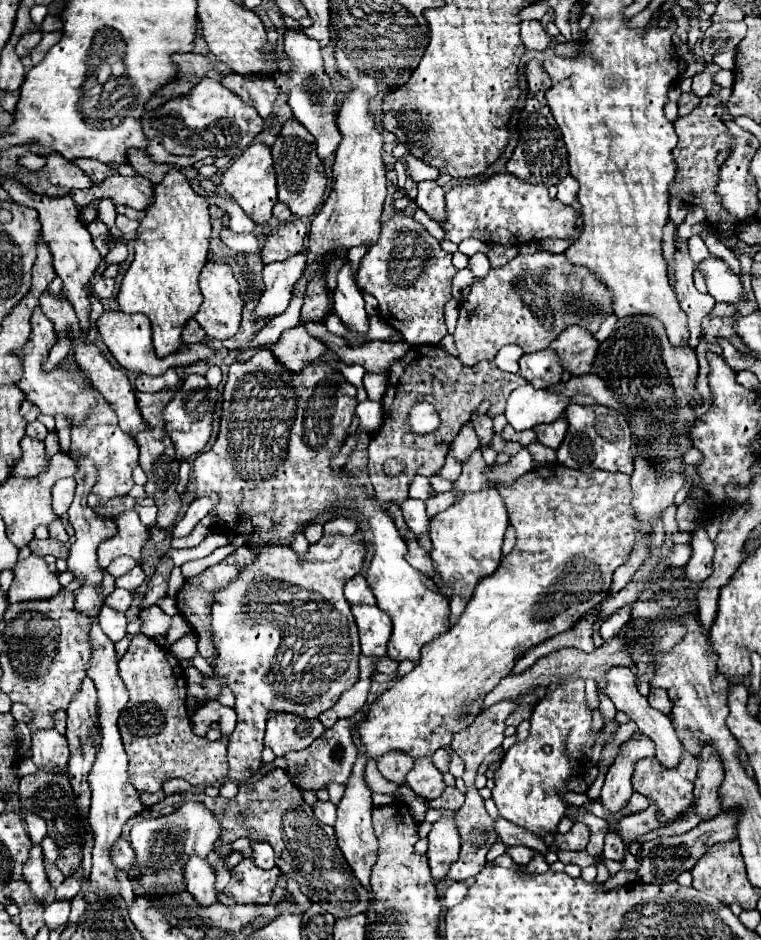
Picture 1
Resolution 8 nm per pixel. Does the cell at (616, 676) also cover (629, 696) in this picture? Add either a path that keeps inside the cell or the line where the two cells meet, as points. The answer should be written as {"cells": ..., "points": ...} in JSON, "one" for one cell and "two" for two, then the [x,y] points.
{"cells":"one","points":[[622,686]]}

